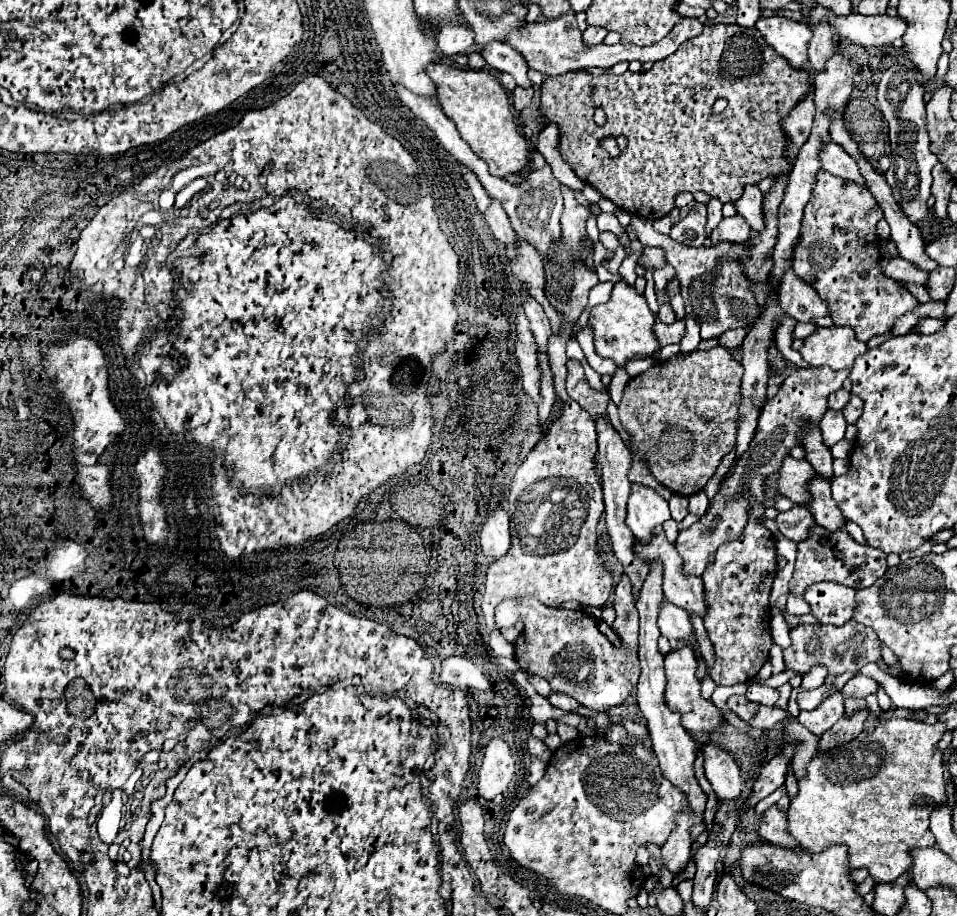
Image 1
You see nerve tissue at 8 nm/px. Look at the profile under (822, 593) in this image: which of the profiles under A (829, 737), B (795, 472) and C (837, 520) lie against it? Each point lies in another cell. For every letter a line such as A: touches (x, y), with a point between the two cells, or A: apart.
A: apart
B: apart
C: apart

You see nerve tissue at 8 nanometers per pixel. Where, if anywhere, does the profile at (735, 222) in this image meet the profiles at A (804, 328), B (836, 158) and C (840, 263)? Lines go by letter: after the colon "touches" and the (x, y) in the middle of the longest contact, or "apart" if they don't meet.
A: apart
B: apart
C: apart

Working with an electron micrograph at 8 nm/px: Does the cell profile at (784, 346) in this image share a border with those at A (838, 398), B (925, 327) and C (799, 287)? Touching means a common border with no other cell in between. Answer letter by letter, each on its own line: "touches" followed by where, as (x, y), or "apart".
A: apart
B: apart
C: touches (791, 317)

